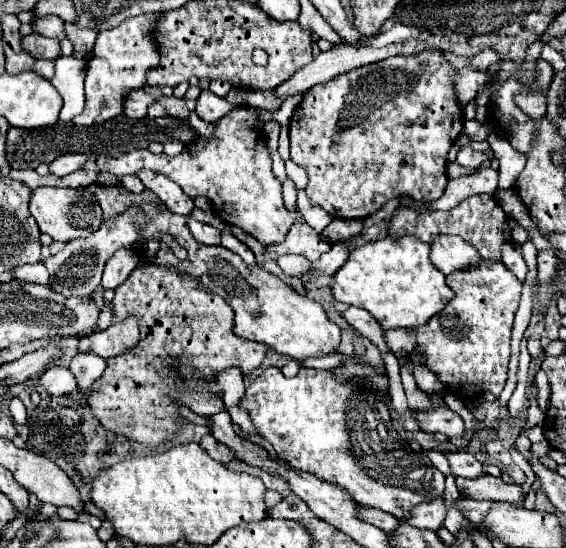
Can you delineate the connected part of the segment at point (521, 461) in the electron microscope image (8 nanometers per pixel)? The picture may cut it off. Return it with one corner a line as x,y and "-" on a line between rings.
514,445
510,448
509,453
510,453
514,463
516,465
518,465
524,471
526,478
527,478
525,483
522,485
523,494
524,494
523,499
517,503
513,503
513,505
516,507
522,507
524,504
525,497
529,493
533,483
536,480
536,476
535,476
530,464
524,459
522,454
515,448

